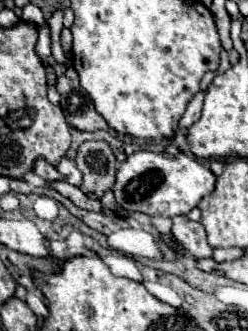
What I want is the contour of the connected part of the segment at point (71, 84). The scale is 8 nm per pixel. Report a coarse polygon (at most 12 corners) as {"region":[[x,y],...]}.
{"region":[[73,67],[57,79],[63,115],[81,131],[109,129]]}

